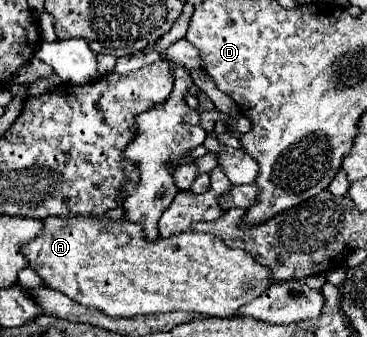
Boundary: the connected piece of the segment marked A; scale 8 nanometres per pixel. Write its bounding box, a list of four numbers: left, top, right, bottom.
[22,218,270,318]

